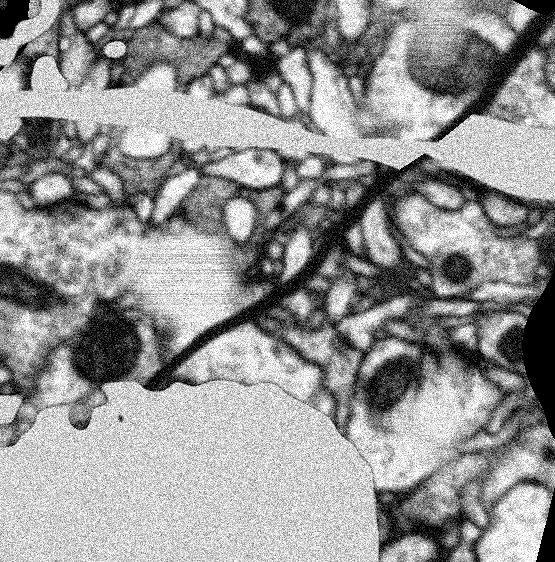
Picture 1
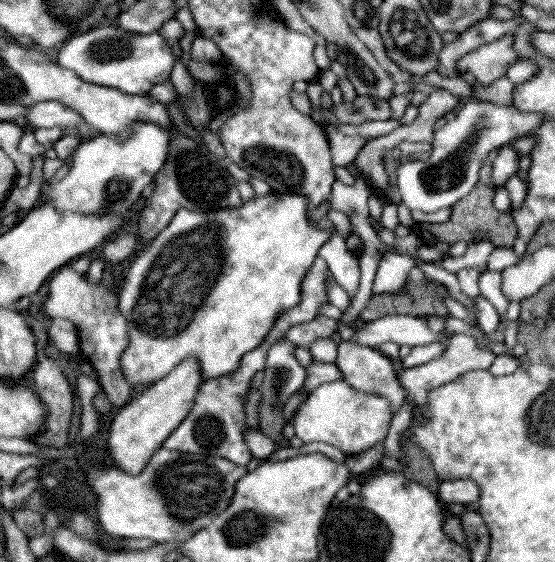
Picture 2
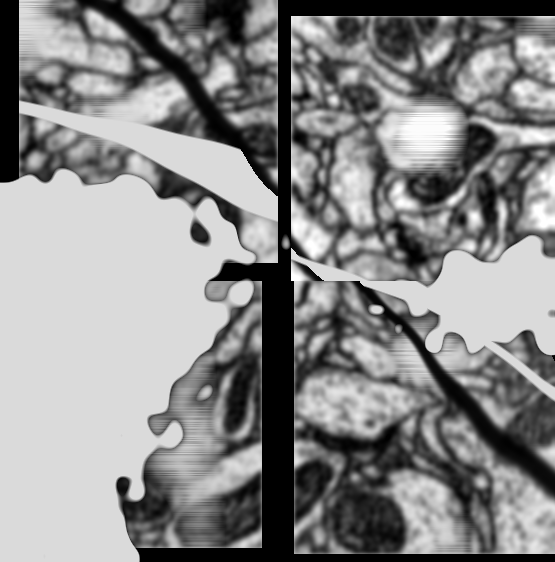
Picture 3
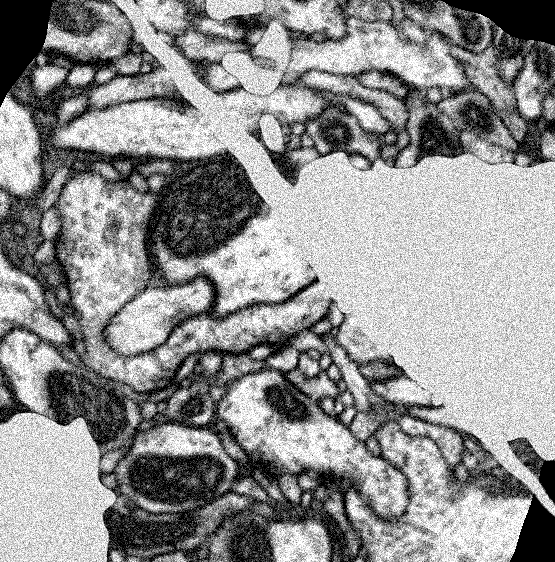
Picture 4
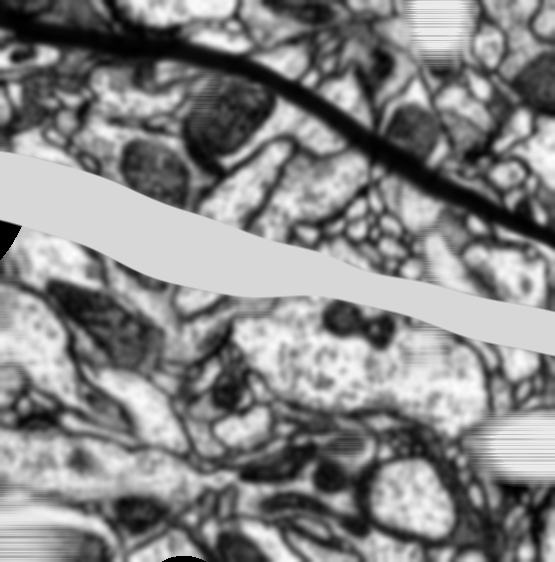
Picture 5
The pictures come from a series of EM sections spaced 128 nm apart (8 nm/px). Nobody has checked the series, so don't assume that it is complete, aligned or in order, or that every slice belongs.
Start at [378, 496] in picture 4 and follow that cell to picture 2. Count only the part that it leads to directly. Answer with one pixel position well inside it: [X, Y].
[352, 421]

